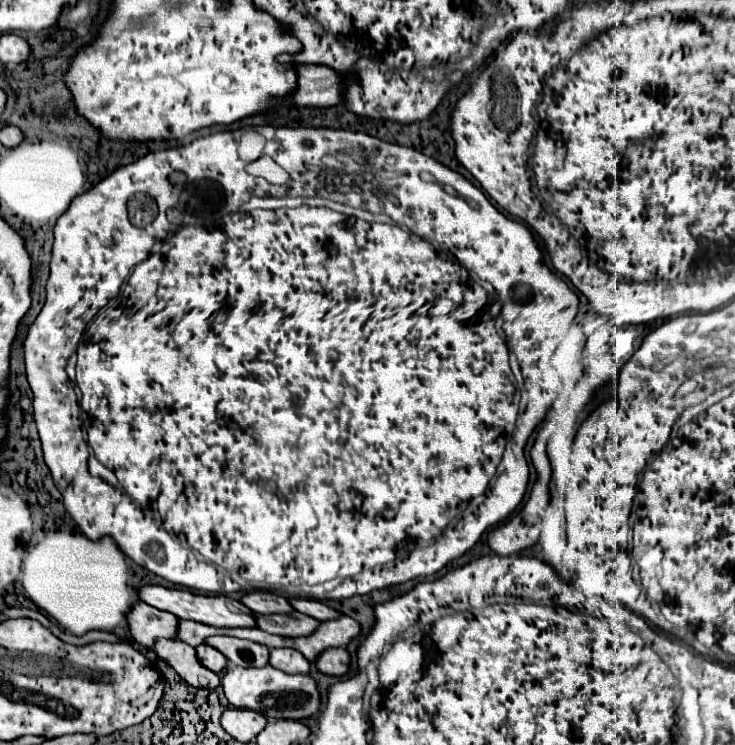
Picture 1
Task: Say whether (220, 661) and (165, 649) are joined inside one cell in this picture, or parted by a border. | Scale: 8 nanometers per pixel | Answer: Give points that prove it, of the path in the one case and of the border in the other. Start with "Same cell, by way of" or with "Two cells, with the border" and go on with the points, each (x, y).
Two cells, with the border (195, 649), (198, 660), (206, 668), (208, 668), (208, 670), (211, 670), (212, 672), (219, 674), (220, 676)

